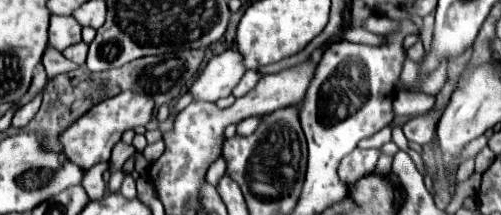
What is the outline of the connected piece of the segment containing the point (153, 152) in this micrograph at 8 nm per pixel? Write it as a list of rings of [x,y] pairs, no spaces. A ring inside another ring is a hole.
[[[156,141],[156,143],[148,143],[146,149],[142,151],[142,155],[146,157],[146,161],[156,161],[160,155],[164,153],[164,143],[162,141]]]

